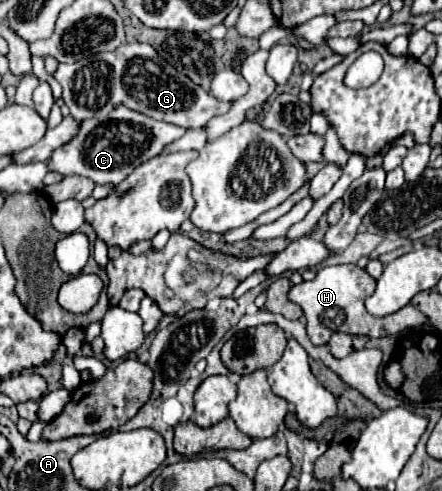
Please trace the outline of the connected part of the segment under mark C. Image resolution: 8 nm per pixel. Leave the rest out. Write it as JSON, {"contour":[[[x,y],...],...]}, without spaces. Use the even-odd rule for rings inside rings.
{"contour":[[[119,106],[105,118],[83,120],[79,134],[71,142],[67,142],[67,146],[55,150],[47,164],[49,170],[55,170],[63,176],[79,174],[91,178],[95,184],[119,184],[139,164],[155,158],[169,142],[181,138],[185,132],[185,128],[171,126],[167,122],[157,122],[141,112],[129,110],[127,106]]]}

